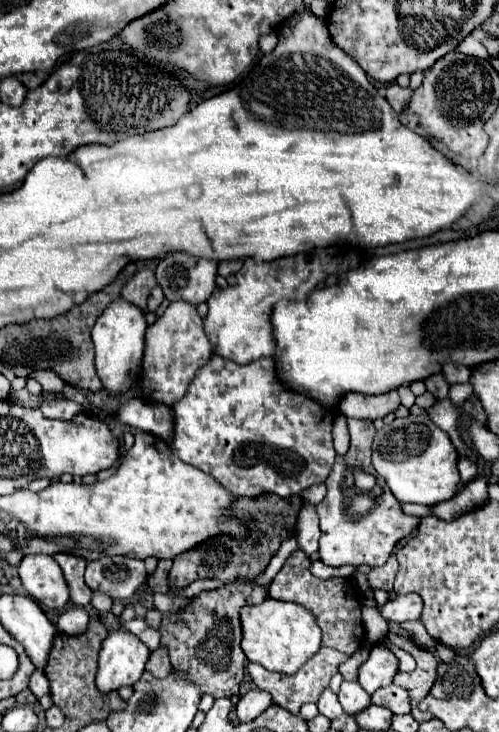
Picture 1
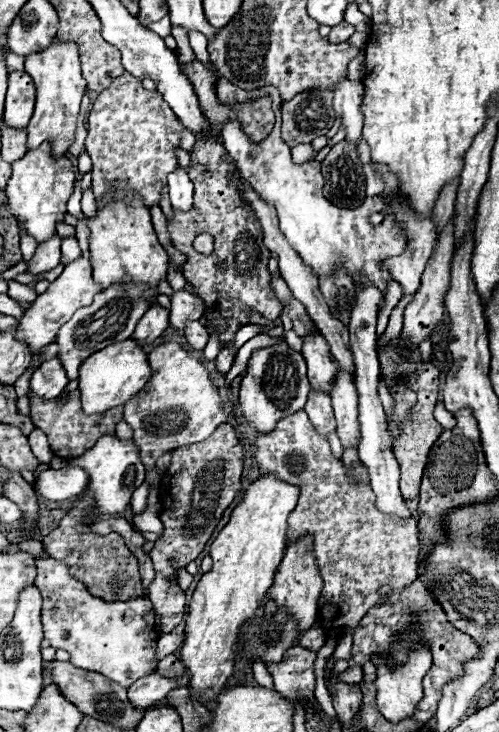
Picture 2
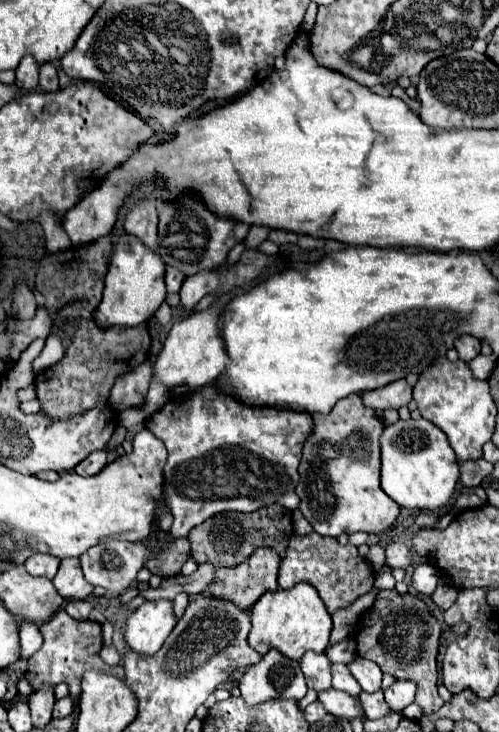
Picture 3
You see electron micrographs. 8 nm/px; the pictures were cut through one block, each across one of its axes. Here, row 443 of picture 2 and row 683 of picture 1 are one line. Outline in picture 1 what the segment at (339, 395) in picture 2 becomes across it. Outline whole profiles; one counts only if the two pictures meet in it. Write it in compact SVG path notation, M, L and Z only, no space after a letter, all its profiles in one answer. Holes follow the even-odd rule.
M344 680L338 692L338 700L346 714L358 714L360 710L370 706L370 694L358 682Z

